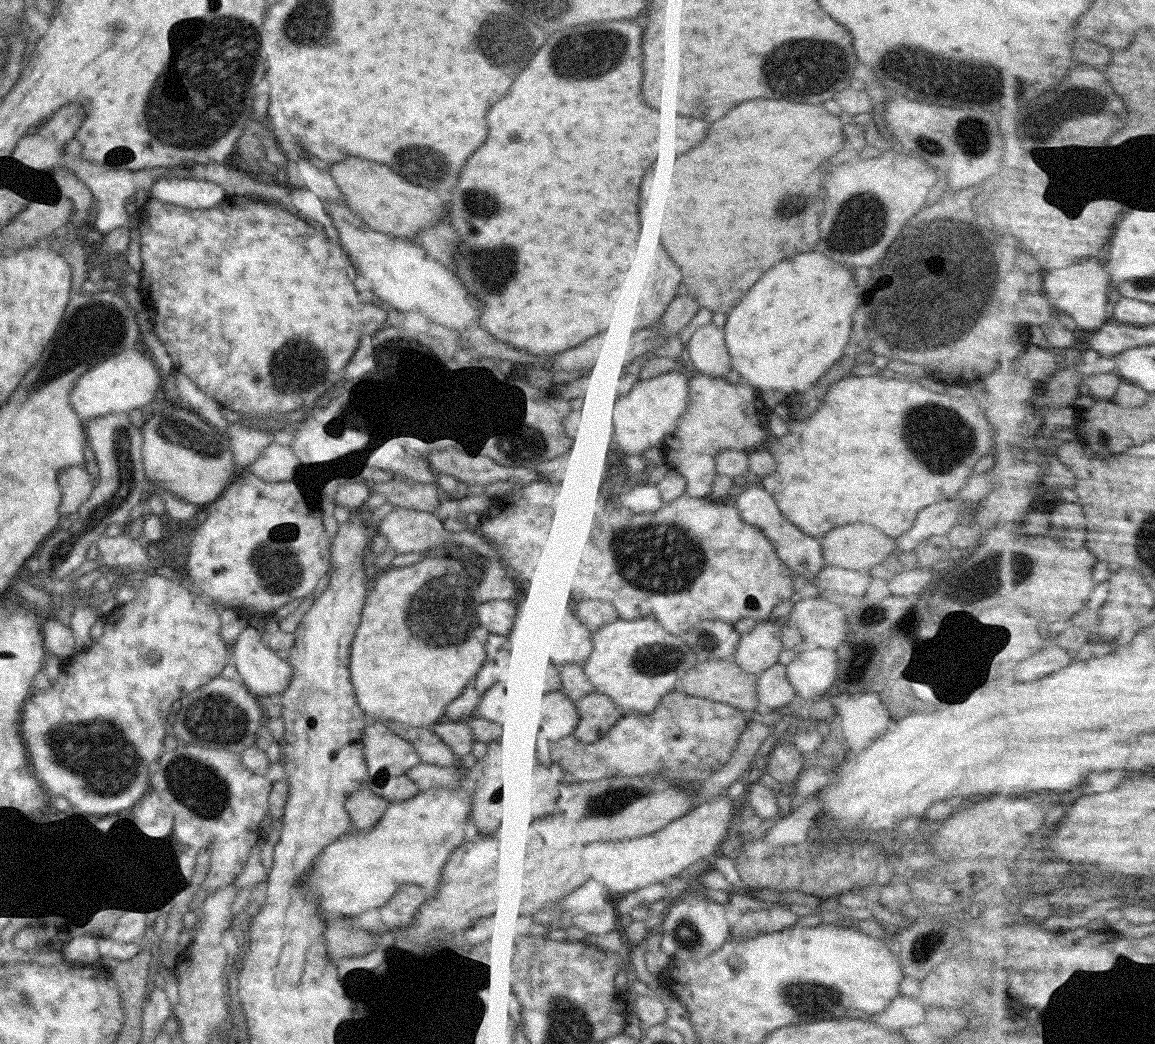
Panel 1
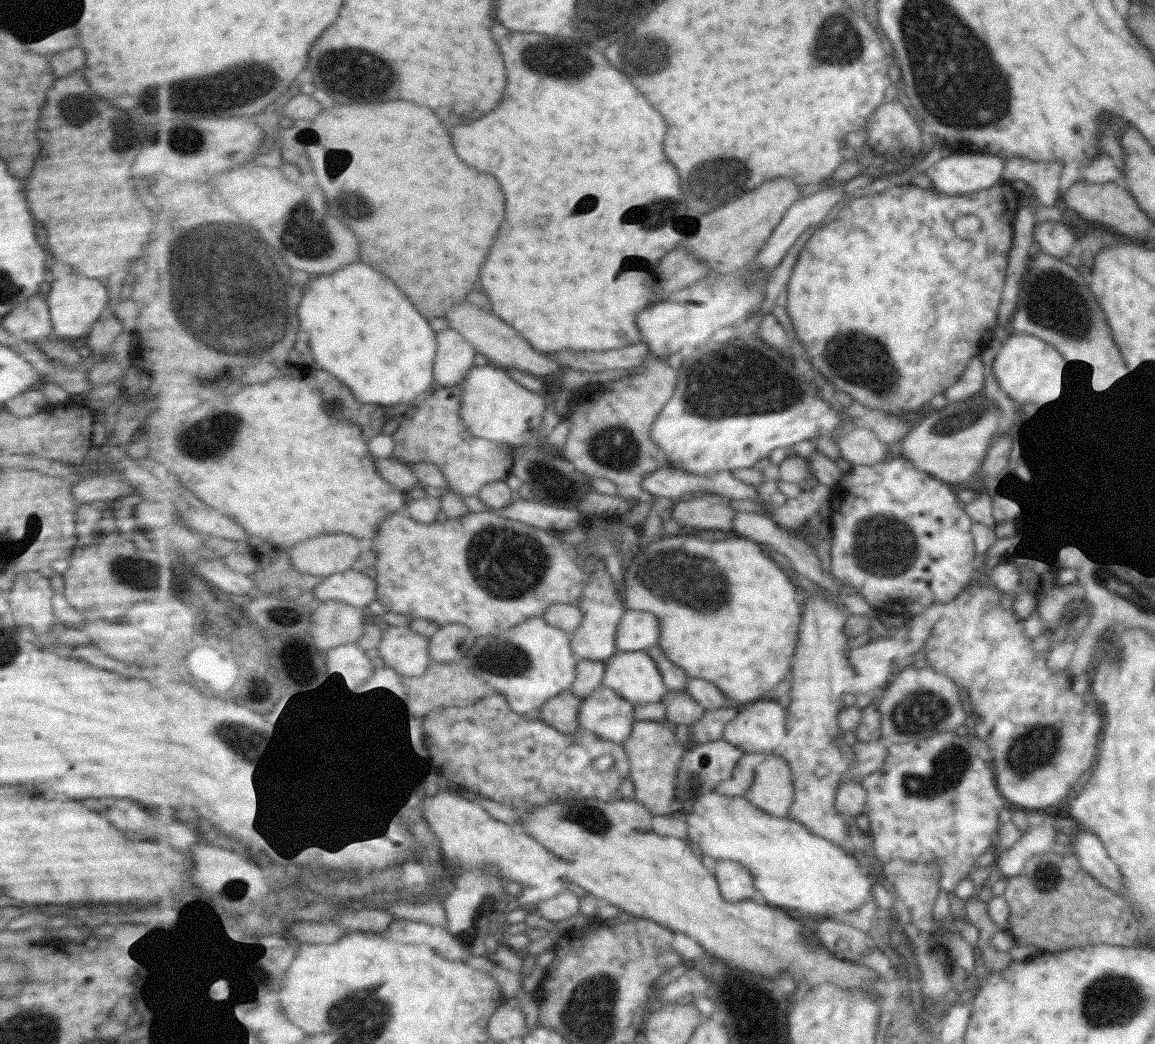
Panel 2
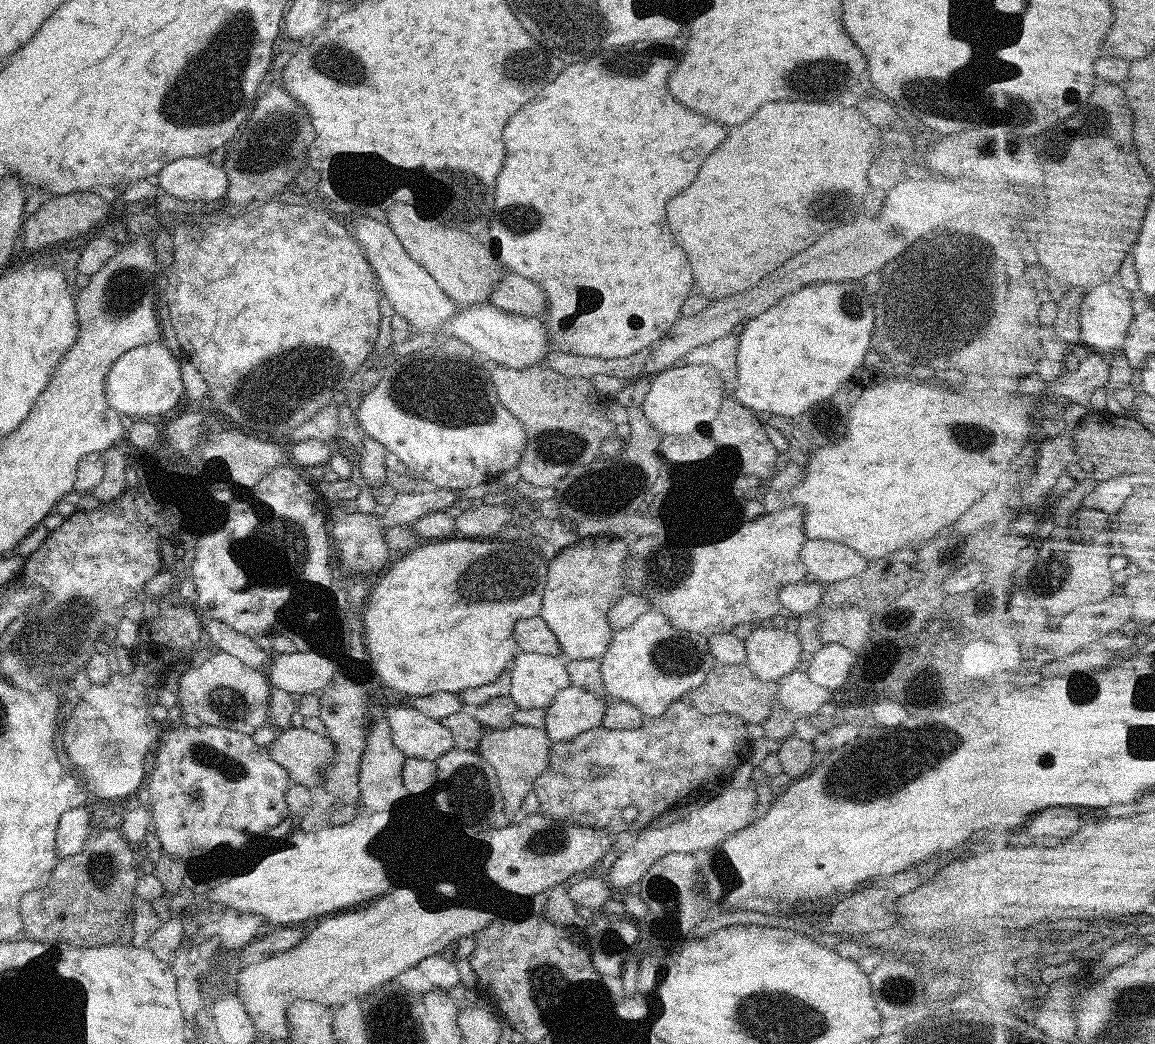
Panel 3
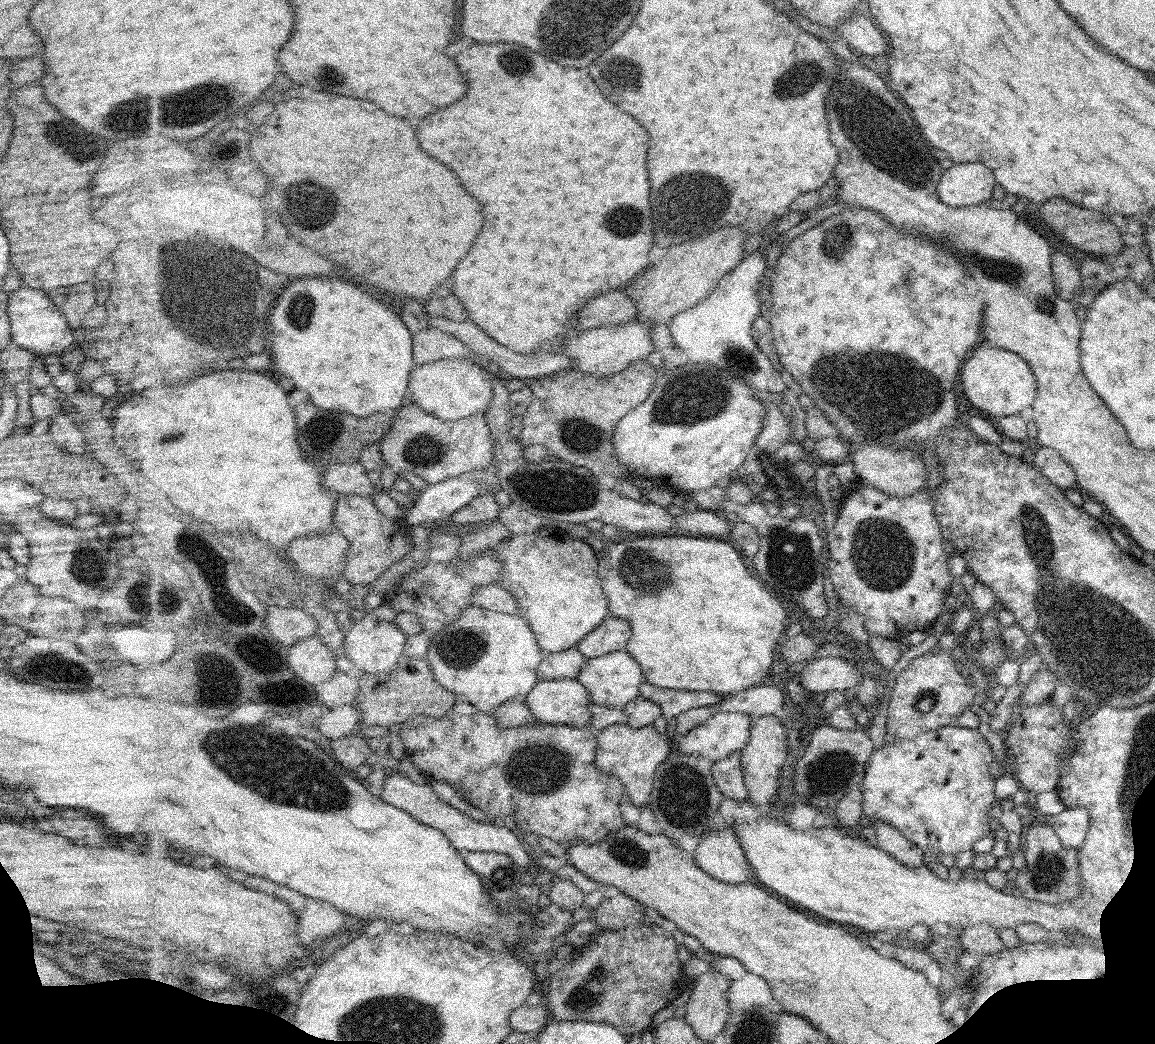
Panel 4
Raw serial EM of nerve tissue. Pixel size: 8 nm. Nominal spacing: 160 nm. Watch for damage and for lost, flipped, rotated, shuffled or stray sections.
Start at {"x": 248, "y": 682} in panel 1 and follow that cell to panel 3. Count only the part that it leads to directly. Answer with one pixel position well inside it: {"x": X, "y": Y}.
{"x": 296, "y": 673}

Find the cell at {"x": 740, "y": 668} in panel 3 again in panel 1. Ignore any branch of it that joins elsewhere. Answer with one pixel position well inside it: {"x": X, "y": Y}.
{"x": 723, "y": 681}

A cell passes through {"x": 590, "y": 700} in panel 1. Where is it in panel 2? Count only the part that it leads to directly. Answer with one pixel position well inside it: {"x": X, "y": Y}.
{"x": 561, "y": 711}

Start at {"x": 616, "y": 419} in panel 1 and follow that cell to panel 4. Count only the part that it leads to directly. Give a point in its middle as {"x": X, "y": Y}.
{"x": 450, "y": 389}

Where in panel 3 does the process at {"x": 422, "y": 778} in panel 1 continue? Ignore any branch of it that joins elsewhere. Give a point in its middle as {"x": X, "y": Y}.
{"x": 467, "y": 792}

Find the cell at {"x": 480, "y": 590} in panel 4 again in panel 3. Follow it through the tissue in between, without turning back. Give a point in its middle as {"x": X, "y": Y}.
{"x": 622, "y": 616}

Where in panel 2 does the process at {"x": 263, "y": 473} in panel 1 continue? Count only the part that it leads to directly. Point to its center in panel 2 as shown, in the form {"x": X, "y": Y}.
{"x": 856, "y": 446}

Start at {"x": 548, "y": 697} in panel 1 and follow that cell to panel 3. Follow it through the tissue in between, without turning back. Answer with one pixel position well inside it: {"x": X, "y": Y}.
{"x": 572, "y": 711}

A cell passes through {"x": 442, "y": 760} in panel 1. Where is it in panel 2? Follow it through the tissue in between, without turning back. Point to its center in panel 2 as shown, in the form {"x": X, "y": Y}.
{"x": 709, "y": 727}

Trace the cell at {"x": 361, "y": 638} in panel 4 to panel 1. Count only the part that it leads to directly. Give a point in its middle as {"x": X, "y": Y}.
{"x": 762, "y": 647}

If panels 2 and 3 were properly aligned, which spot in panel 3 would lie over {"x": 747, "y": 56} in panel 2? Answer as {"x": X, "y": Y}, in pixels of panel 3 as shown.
{"x": 416, "y": 63}

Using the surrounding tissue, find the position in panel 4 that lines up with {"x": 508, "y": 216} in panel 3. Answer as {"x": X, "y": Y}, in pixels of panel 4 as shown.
{"x": 646, "y": 216}

